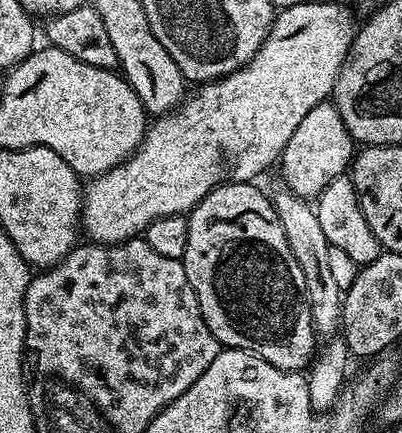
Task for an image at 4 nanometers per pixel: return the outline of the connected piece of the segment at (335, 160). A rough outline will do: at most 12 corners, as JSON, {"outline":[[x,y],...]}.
{"outline":[[331,101],[306,112],[280,153],[283,185],[315,200],[351,167]]}

